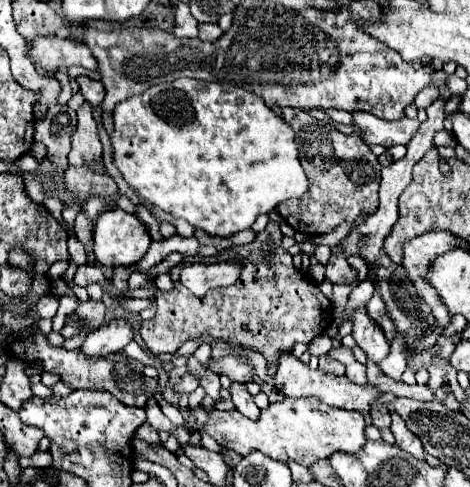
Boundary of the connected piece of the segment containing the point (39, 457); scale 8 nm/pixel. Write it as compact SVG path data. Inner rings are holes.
M36 451L36 453L34 453L32 457L28 457L28 459L18 459L18 463L20 463L20 467L22 467L22 469L26 469L26 467L46 469L46 467L50 467L52 459L50 459L50 453L48 453L48 451L46 451L46 453Z

